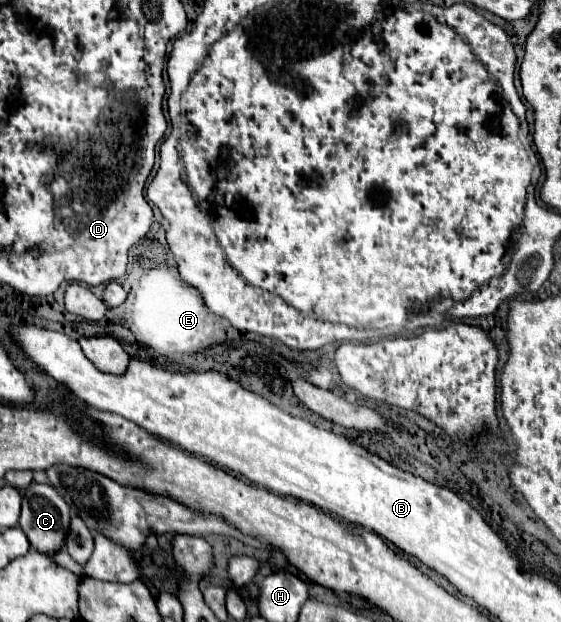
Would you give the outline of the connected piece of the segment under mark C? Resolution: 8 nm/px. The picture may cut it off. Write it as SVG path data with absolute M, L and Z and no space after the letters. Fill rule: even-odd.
M31 483L23 491L23 507L21 507L19 525L21 525L23 533L27 535L29 543L37 551L41 551L41 553L53 553L53 551L57 551L57 549L63 547L63 541L65 541L65 535L67 535L67 529L69 529L69 505L57 493L57 489L53 489L51 485Z

